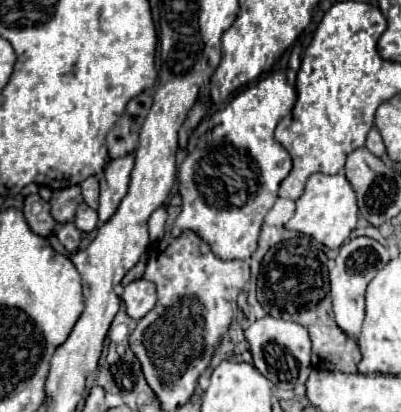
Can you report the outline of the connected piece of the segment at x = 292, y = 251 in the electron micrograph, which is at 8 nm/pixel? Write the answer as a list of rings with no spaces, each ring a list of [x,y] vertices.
[[[297,236],[275,244],[261,262],[261,274],[257,278],[257,300],[263,310],[273,318],[283,318],[289,322],[297,322],[307,328],[311,342],[313,342],[313,366],[321,370],[339,370],[339,372],[357,372],[357,364],[361,362],[361,350],[353,336],[345,334],[335,318],[333,318],[333,304],[329,294],[329,274],[327,274],[327,256],[321,250],[323,246],[313,240],[311,236]]]

